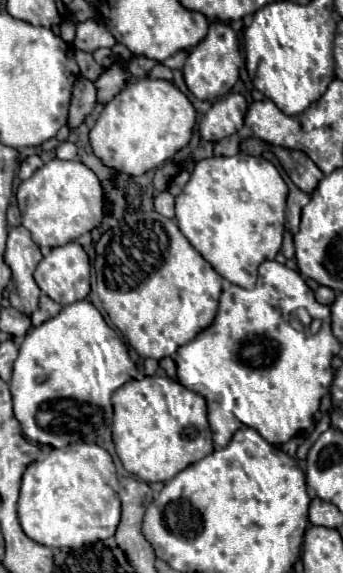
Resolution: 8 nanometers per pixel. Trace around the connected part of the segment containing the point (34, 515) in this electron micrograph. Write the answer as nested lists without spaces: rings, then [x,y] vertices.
[[[85,441],[69,445],[85,445],[83,453],[87,453],[87,459],[65,451],[65,447],[52,449],[47,455],[47,445],[41,445],[42,456],[27,467],[19,495],[19,521],[27,537],[59,549],[77,549],[113,537],[121,515],[121,502],[114,487],[117,471],[110,453]]]

